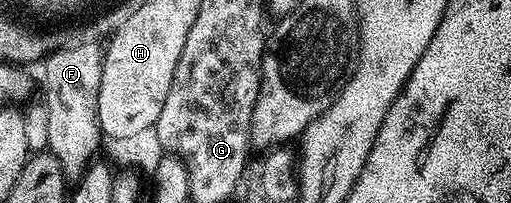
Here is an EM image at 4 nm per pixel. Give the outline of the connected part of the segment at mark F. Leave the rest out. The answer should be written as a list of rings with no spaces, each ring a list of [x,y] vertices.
[[[82,42],[82,50],[71,50],[69,46],[64,46],[62,48],[62,54],[56,54],[54,52],[54,58],[50,60],[48,68],[45,68],[43,64],[39,63],[36,68],[37,75],[42,78],[42,92],[46,97],[44,97],[44,103],[46,105],[46,113],[48,114],[48,142],[46,147],[53,156],[58,159],[60,166],[62,167],[62,173],[68,178],[78,178],[81,177],[82,173],[85,171],[87,164],[91,161],[90,155],[98,148],[98,143],[104,140],[102,135],[102,129],[98,127],[98,117],[96,115],[96,101],[98,98],[98,87],[100,86],[100,78],[102,77],[102,57],[104,55],[103,49],[99,47],[97,43],[90,42],[90,50],[84,50],[84,42]]]

